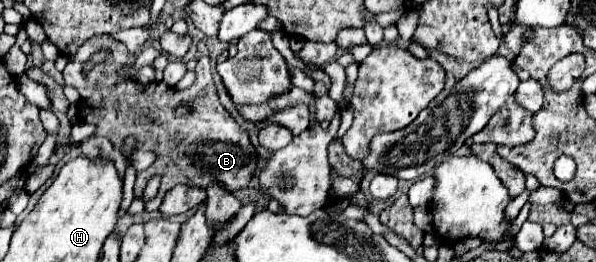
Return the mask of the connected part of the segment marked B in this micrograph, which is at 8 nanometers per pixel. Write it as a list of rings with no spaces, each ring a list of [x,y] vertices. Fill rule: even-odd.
[[[94,36],[78,48],[62,74],[64,84],[70,84],[80,92],[78,120],[94,124],[96,136],[106,136],[116,150],[124,150],[124,140],[132,136],[136,140],[136,148],[156,154],[156,160],[148,170],[136,172],[136,198],[142,198],[144,188],[152,176],[162,178],[156,200],[146,202],[146,212],[156,210],[162,202],[162,196],[176,184],[206,190],[206,186],[218,182],[230,192],[246,186],[253,178],[252,162],[256,162],[256,150],[250,144],[248,134],[238,128],[234,118],[218,102],[216,90],[212,86],[208,56],[198,58],[198,64],[194,68],[196,80],[190,88],[172,90],[164,82],[140,84],[134,78],[122,74],[124,52],[128,52],[128,48],[122,42],[116,42],[112,36]],[[100,50],[108,50],[110,54],[104,62],[94,64],[88,72],[84,72],[86,62]],[[178,104],[186,104],[190,112],[186,116],[176,116]]]

